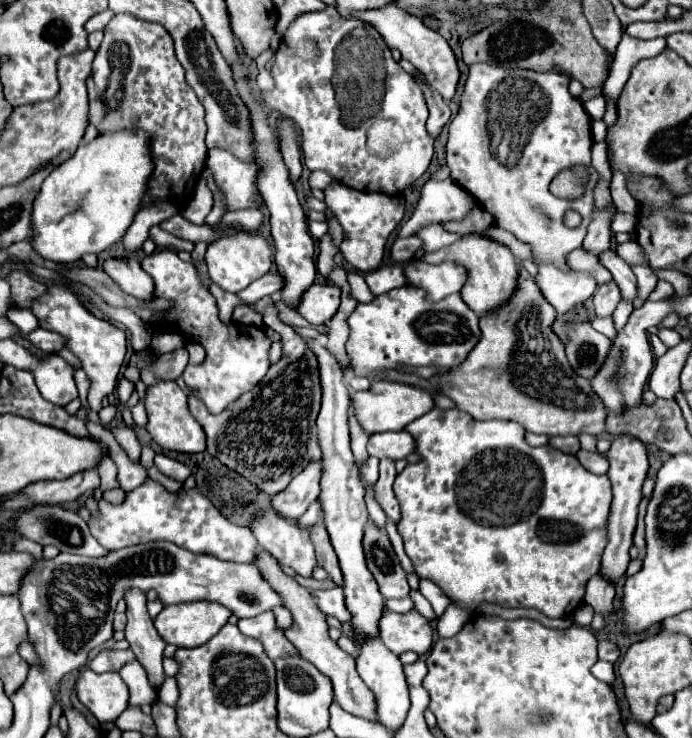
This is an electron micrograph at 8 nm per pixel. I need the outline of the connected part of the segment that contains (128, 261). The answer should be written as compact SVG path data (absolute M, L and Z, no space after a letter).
M108 258L104 260L104 272L126 292L140 300L150 300L154 296L152 278L140 268L136 258Z

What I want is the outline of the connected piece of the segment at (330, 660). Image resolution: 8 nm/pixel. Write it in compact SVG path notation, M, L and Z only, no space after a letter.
M260 552L256 558L256 564L260 568L260 572L266 576L266 580L272 584L272 588L276 588L280 592L280 596L284 596L284 606L290 608L292 616L294 616L294 624L292 628L288 628L286 638L300 650L300 654L304 656L304 660L308 660L310 664L314 664L324 676L330 678L332 688L334 688L334 700L348 710L354 716L366 718L370 722L378 722L378 714L376 714L376 696L374 692L362 682L362 678L356 672L356 662L350 654L346 654L330 636L328 636L328 624L326 624L326 616L324 612L320 612L314 596L310 594L310 590L302 588L294 578L286 576L278 562L268 554L268 552Z

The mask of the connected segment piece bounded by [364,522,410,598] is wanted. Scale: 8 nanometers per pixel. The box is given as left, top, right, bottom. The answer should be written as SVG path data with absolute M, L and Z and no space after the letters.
M372 522L366 526L364 552L368 560L368 570L376 578L380 594L384 598L406 598L410 594L406 572L402 570L386 532L378 530Z

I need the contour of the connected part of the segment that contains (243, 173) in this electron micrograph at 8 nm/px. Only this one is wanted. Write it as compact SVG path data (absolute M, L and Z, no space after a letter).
M208 150L206 166L214 172L216 184L226 194L228 210L262 208L262 196L256 186L258 166L254 162L238 160L230 150Z

